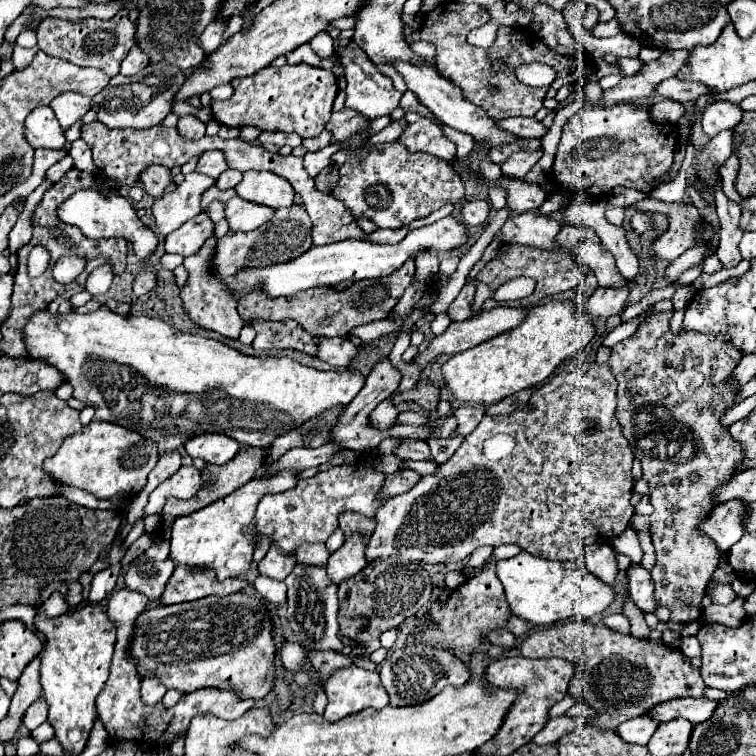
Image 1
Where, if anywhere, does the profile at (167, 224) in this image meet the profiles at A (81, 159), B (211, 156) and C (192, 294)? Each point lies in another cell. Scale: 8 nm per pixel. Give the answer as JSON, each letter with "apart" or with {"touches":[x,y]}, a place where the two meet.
{"A":"apart","B":{"touches":[205,174]},"C":"apart"}

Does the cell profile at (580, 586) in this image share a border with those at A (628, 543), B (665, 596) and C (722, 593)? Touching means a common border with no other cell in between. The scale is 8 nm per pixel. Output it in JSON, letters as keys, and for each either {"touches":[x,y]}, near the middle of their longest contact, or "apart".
{"A":"apart","B":"apart","C":"apart"}

